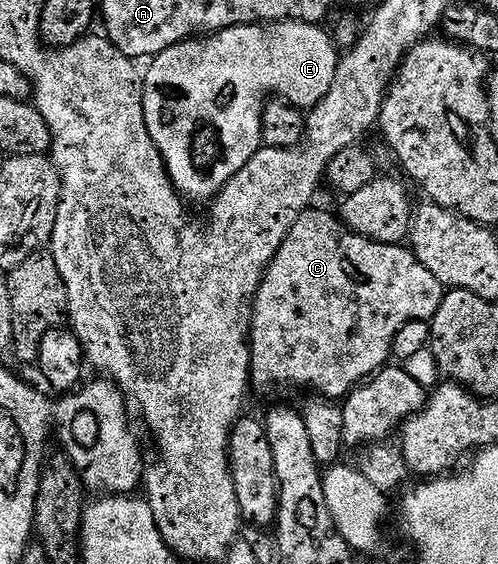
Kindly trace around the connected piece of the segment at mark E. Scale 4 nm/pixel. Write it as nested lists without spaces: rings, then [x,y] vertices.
[[[276,21],[274,23],[244,23],[241,27],[227,27],[223,31],[214,32],[206,37],[188,39],[186,43],[178,43],[150,60],[151,68],[143,75],[143,108],[145,121],[149,125],[149,133],[157,145],[163,160],[167,165],[167,172],[175,183],[177,191],[188,200],[207,199],[214,200],[222,191],[223,186],[232,179],[237,172],[245,169],[245,165],[254,157],[259,148],[264,146],[263,141],[263,109],[269,99],[278,97],[285,99],[294,107],[310,109],[323,100],[325,93],[333,85],[333,77],[339,68],[341,58],[340,48],[336,40],[322,31],[319,23],[304,23],[302,21]]]

